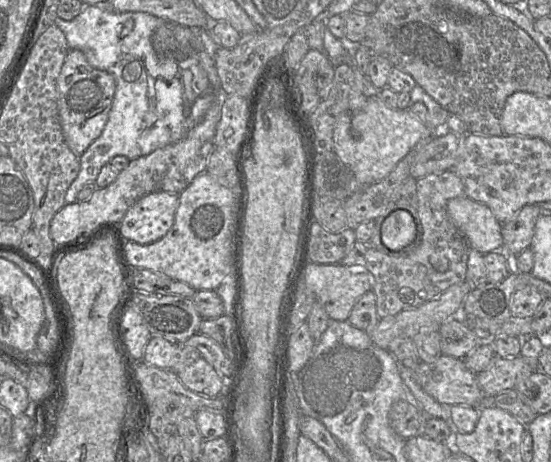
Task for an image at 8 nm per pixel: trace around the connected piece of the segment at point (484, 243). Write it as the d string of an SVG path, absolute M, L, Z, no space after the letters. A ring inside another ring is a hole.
M463 194L448 202L447 212L471 248L483 255L503 248L502 223L485 204Z

